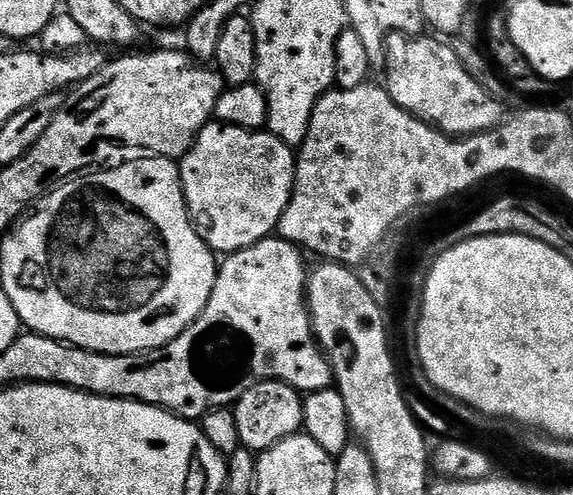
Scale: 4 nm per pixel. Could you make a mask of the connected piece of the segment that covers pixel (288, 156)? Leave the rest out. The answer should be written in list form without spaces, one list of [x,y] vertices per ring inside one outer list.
[[[209,122],[179,161],[188,217],[213,253],[240,252],[277,231],[296,177],[293,149],[267,130]]]

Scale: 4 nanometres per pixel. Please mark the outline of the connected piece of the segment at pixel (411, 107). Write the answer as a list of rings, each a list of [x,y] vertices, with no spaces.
[[[392,32],[384,43],[384,62],[382,71],[388,77],[382,80],[382,86],[390,94],[390,98],[402,110],[411,116],[430,125],[438,132],[453,138],[476,136],[480,132],[489,132],[491,128],[500,127],[505,119],[506,111],[499,99],[491,96],[483,84],[479,84],[473,76],[462,66],[458,54],[453,50],[451,43],[443,44],[440,40],[431,40],[428,34],[407,37],[403,32]]]

